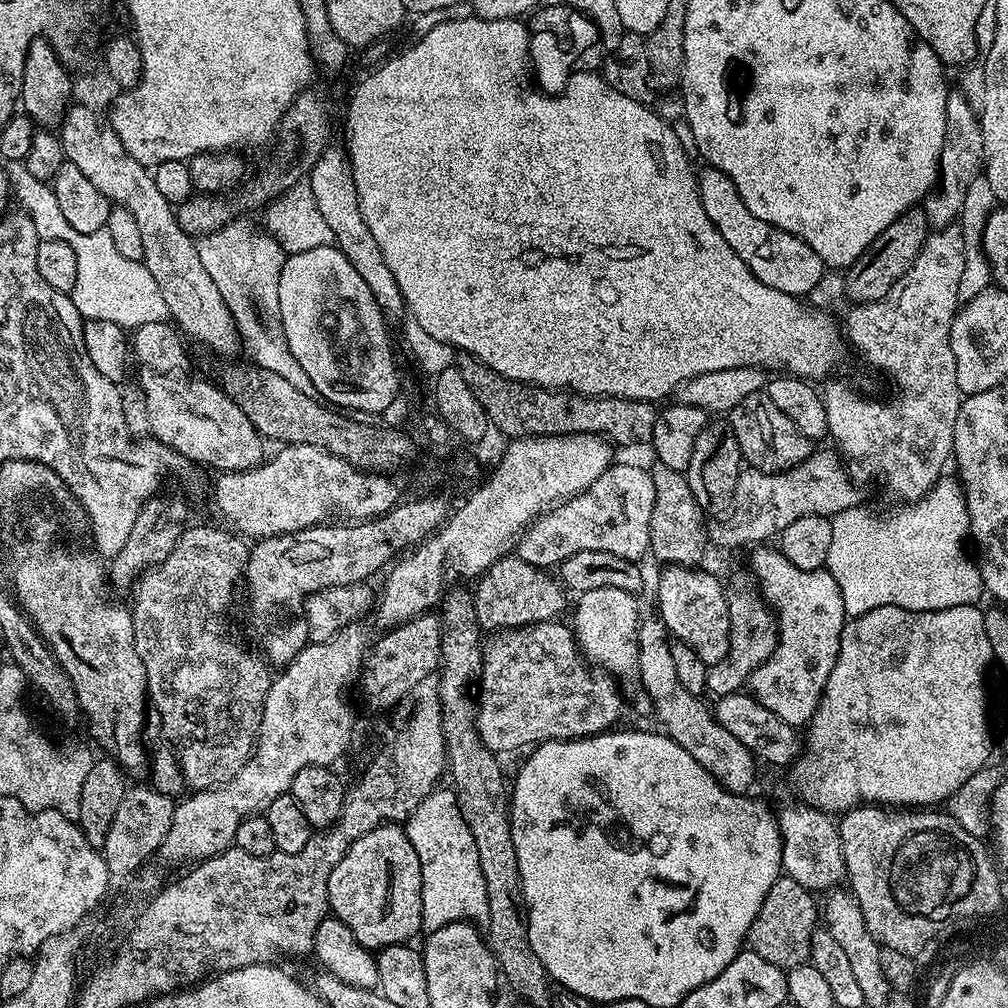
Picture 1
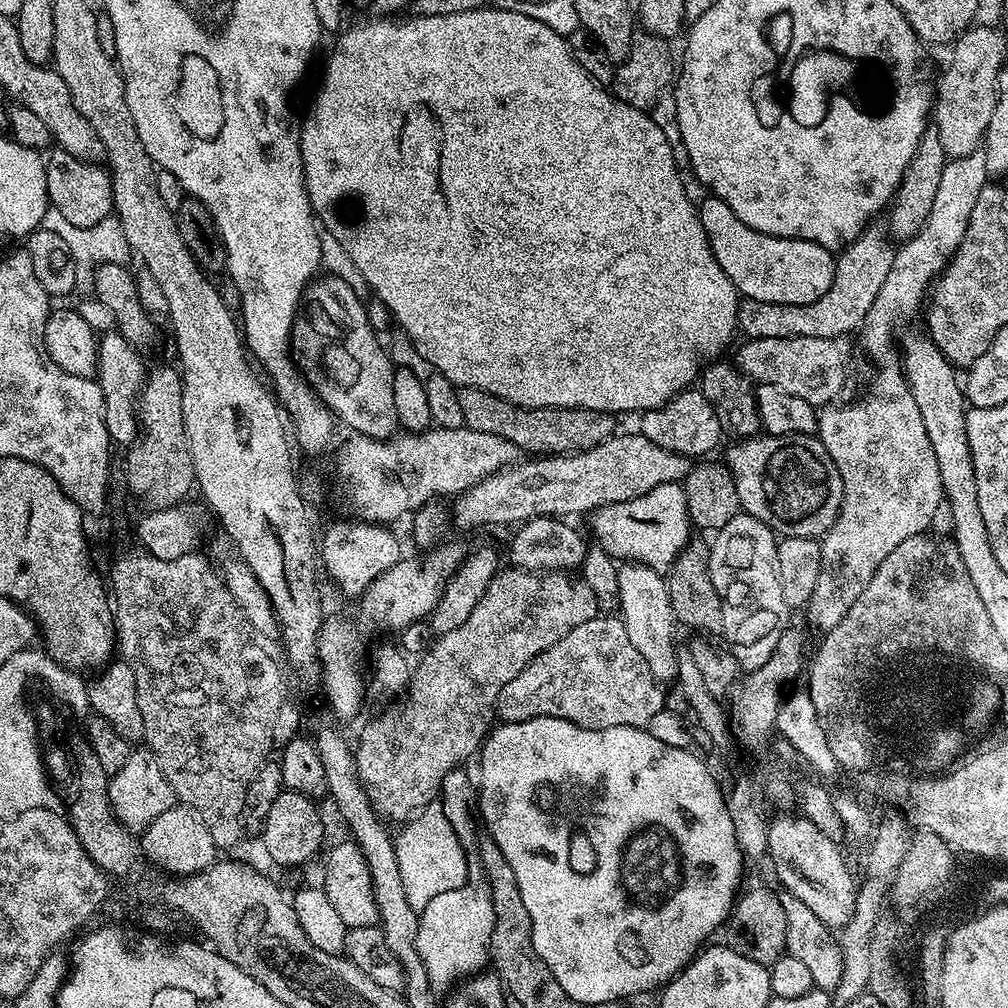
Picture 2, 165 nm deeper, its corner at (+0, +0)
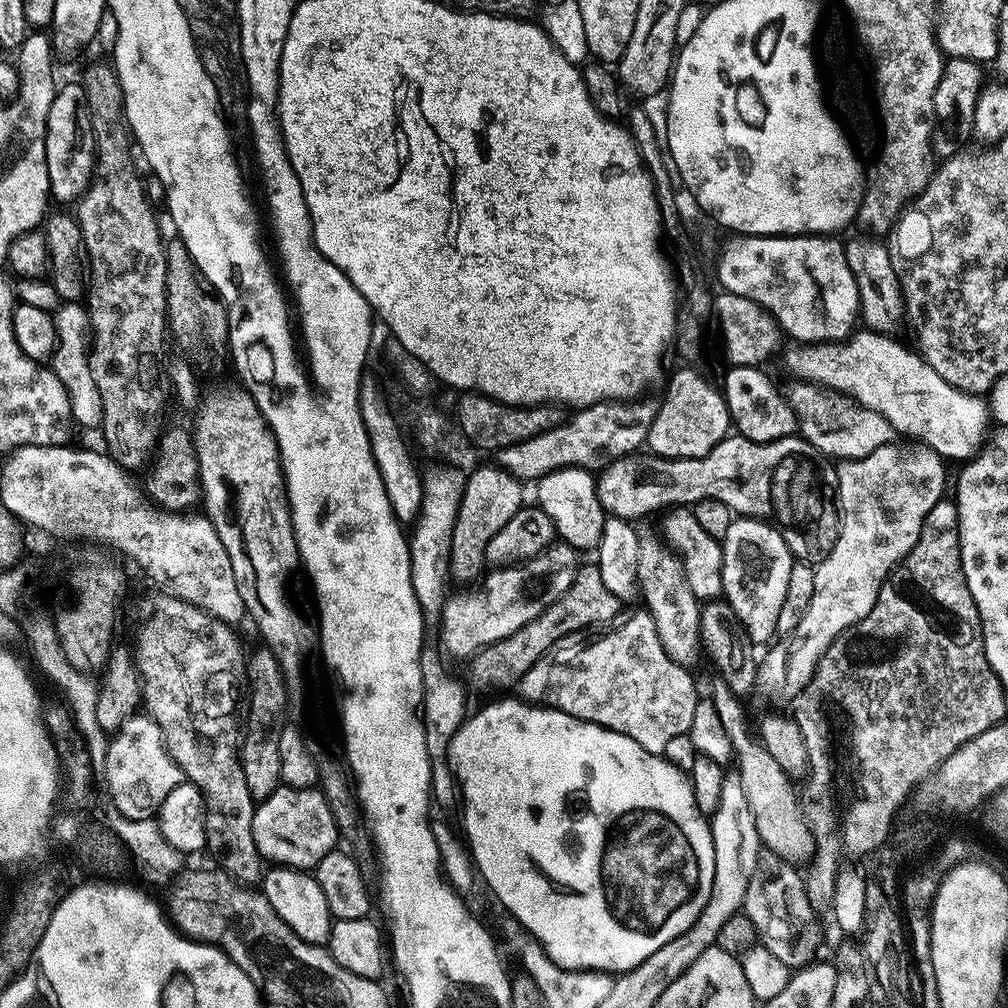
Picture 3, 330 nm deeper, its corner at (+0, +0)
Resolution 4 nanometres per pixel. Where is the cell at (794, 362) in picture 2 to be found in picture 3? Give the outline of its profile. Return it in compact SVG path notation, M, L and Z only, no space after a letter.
M856 330L843 342L801 343L785 351L784 364L796 375L800 382L819 386L824 390L847 396L849 400L861 404L863 408L874 410L886 418L886 422L897 433L905 432L926 448L933 448L945 461L960 460L966 462L977 453L981 445L984 430L990 425L988 405L979 395L969 394L950 386L932 367L924 361L919 351L903 348L893 337L871 330Z

